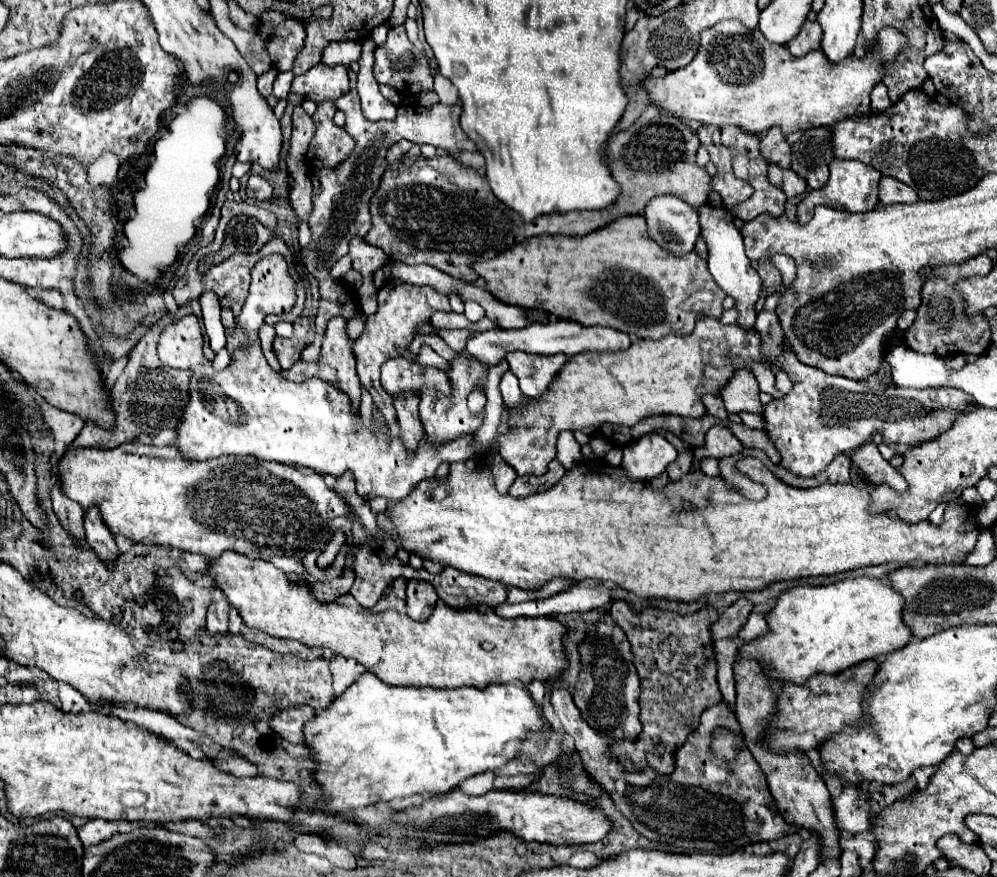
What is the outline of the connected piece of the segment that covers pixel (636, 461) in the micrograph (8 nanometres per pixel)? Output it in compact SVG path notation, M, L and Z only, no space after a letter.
M658 432L644 434L630 446L624 446L622 468L634 480L652 480L666 472L666 466L676 460L676 448Z

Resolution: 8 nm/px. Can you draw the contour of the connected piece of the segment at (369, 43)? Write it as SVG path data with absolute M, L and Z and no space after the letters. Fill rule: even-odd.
M372 38L362 41L360 72L358 72L358 94L362 100L362 112L368 120L394 120L396 106L390 104L378 90L376 78L372 76L372 50L376 48Z

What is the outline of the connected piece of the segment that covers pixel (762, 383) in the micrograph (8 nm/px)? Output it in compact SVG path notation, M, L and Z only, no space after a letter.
M752 362L750 368L752 368L752 372L754 372L756 380L758 380L760 390L762 390L762 392L768 392L768 394L774 396L774 398L778 398L780 394L778 394L776 388L774 388L774 374L772 374L772 370L770 370L766 364L760 364L760 362Z

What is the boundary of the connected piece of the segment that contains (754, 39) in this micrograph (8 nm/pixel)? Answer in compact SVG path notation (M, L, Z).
M722 20L700 34L698 52L692 58L692 64L672 70L662 78L646 76L642 80L642 86L648 92L648 98L654 106L686 122L700 122L702 126L716 126L716 128L734 124L750 134L762 134L768 128L778 126L782 134L790 134L796 130L832 126L856 114L868 114L870 92L882 80L882 72L884 72L882 64L894 60L900 48L904 48L904 42L906 42L904 34L896 32L896 28L882 28L878 32L878 42L874 52L862 56L854 54L838 64L832 64L828 62L828 58L824 58L820 50L796 58L786 50L786 46L768 42L758 28L754 30L744 28L740 20Z

